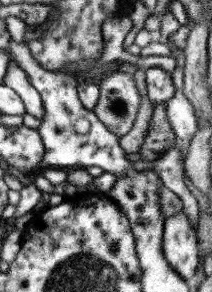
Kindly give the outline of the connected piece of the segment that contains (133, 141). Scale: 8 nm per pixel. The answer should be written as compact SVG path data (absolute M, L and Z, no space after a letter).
M140 68L132 76L137 94L139 94L139 107L131 129L118 140L119 147L125 153L139 152L141 143L143 143L143 139L146 136L148 122L152 114L152 105L147 97L147 91L145 91L145 72Z

